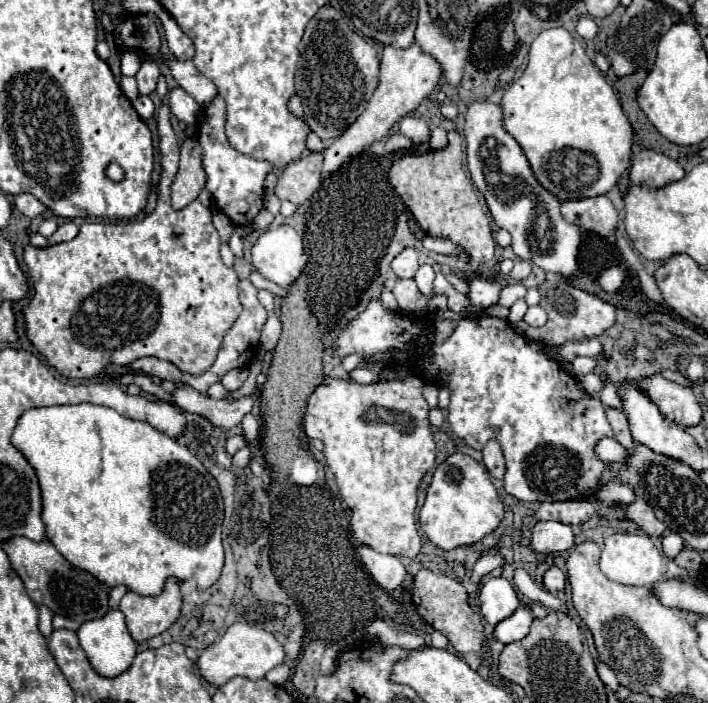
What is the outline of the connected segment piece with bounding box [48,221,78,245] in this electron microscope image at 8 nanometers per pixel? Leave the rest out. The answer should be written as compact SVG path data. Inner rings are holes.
M68 221L68 223L64 223L64 225L58 227L58 231L48 239L48 243L50 243L50 245L56 245L56 243L72 241L76 235L78 235L78 225L72 223L72 221Z

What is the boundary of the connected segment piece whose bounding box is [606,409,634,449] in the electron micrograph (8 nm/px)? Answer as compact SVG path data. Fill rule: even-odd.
M606 409L608 413L608 421L612 425L612 431L616 435L616 441L626 447L626 449L632 449L634 447L634 439L632 439L632 433L630 433L630 427L628 427L628 417L618 411L618 409Z

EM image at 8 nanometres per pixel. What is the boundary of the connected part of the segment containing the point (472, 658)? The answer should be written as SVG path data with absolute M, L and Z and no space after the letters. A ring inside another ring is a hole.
M420 569L414 577L414 603L418 615L442 635L448 637L450 645L456 649L456 653L472 667L476 669L482 661L482 641L484 641L484 627L480 621L480 615L476 615L468 605L468 593L462 583L454 581L452 577L432 573L430 569Z

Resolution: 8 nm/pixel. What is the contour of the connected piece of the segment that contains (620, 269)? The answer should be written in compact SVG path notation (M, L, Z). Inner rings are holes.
M612 265L612 269L604 271L600 277L600 285L604 291L616 291L616 287L622 287L626 281L626 267L624 265Z

